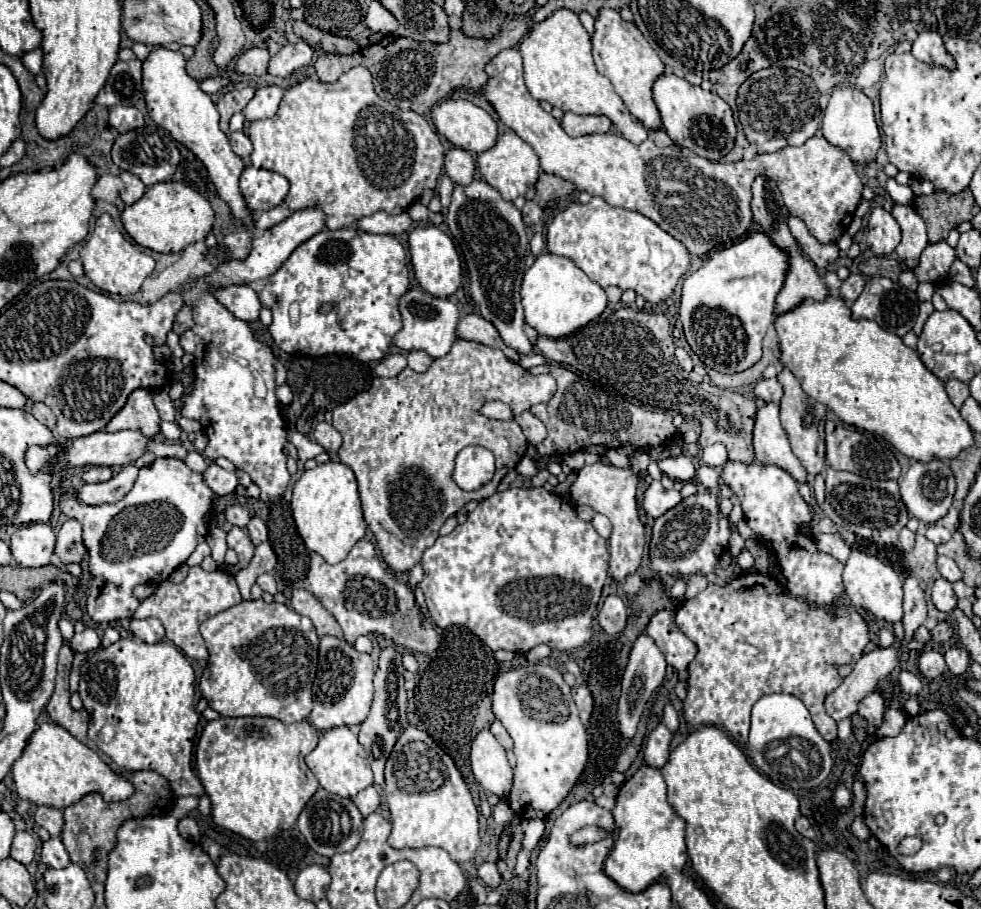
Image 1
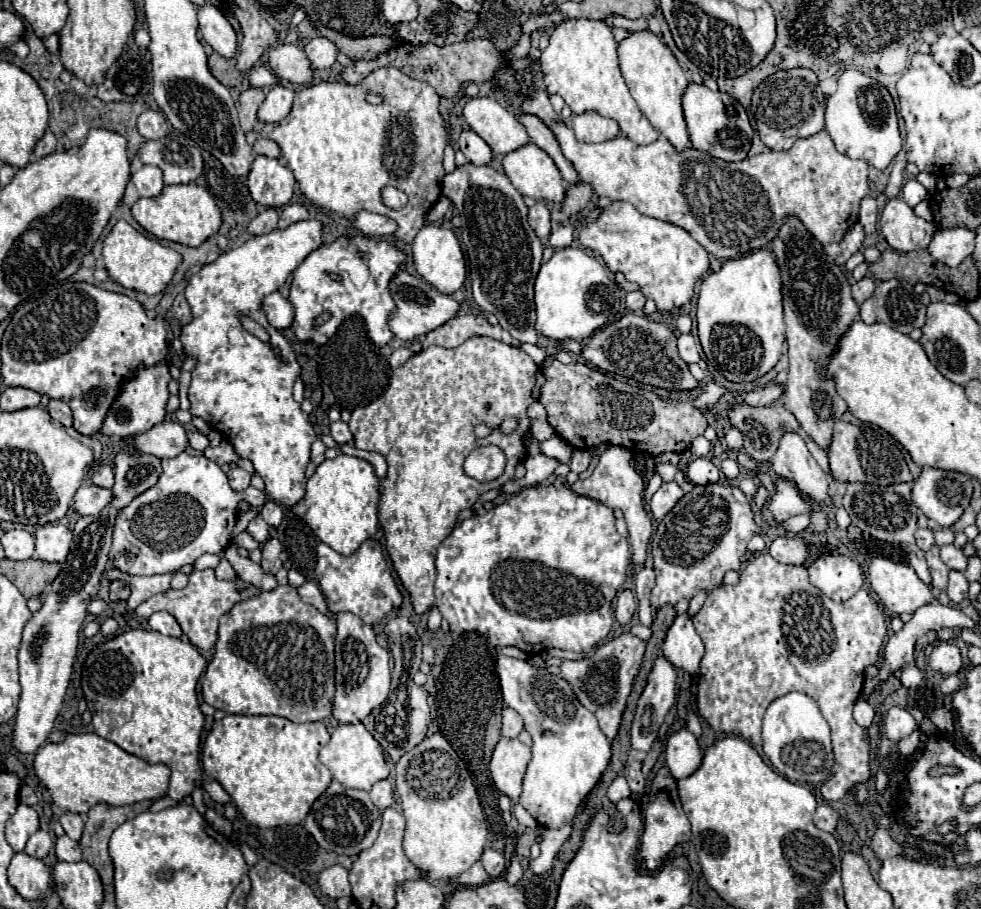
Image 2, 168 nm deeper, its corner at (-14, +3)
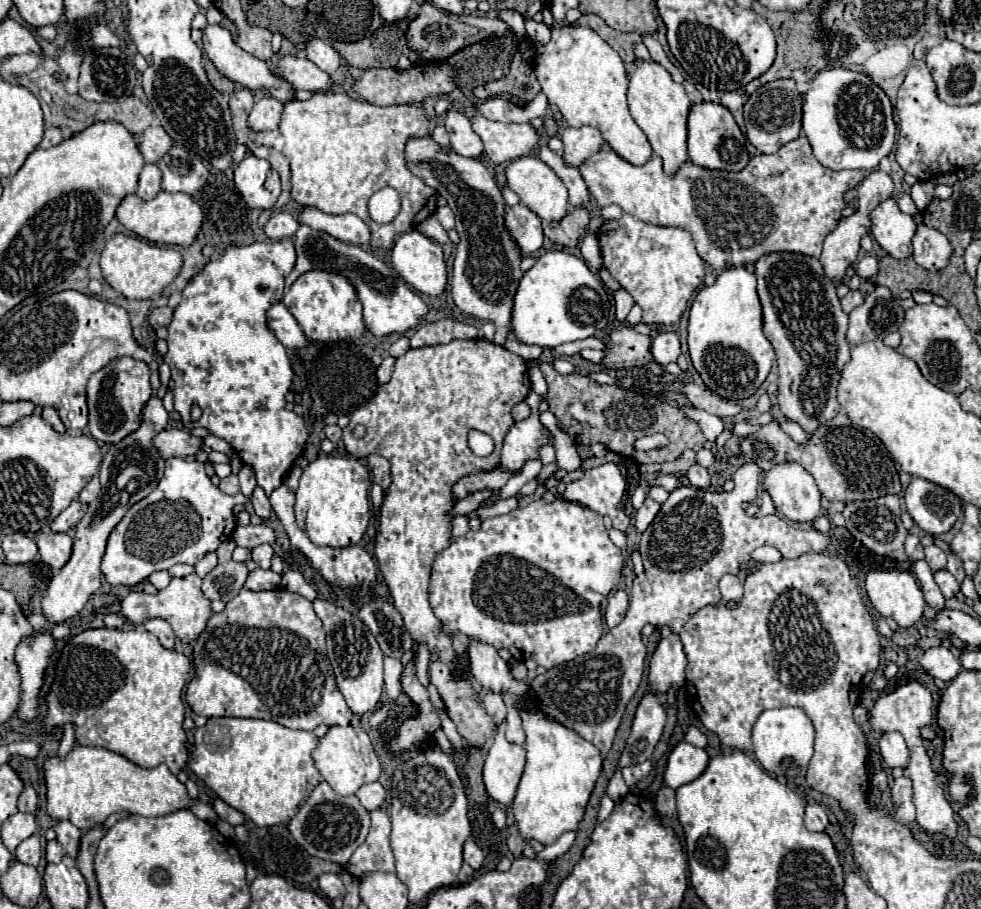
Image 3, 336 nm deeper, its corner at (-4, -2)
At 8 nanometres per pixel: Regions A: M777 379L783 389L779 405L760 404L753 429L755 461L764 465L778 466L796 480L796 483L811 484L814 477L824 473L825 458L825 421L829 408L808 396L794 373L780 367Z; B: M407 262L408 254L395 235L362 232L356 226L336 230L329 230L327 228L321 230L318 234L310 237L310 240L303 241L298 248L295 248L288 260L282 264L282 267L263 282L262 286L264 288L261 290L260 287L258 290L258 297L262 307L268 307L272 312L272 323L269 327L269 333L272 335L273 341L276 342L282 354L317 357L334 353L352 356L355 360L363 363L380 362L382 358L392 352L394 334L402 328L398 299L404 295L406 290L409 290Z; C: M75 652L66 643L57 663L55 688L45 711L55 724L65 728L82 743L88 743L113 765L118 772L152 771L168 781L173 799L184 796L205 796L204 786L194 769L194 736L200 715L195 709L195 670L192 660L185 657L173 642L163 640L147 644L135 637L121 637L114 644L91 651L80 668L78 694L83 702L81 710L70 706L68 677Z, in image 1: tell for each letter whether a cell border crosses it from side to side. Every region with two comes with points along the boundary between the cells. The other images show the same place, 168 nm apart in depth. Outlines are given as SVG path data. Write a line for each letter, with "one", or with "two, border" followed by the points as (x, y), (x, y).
A: two, border (779, 405), (778, 414), (781, 426), (787, 435), (791, 451), (806, 470), (810, 483)
B: one
C: two, border (83, 706), (88, 714), (86, 731), (88, 742)

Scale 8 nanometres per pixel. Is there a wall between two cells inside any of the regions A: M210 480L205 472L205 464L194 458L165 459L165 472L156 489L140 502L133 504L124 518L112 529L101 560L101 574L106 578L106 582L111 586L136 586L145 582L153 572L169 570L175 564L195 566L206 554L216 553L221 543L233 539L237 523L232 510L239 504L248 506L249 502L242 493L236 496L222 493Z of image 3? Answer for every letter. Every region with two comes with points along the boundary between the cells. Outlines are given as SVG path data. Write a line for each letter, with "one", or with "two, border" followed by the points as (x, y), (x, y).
A: one

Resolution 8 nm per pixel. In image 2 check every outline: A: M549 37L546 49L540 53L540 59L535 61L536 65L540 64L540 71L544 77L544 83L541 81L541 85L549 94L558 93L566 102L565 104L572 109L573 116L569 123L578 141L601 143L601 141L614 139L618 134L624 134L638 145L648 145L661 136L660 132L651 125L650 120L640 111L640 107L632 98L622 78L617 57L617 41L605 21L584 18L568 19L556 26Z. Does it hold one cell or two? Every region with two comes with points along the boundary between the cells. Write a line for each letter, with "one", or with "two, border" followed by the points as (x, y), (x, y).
A: two, border (573, 114), (593, 110), (604, 116), (611, 117), (617, 122), (621, 133)

